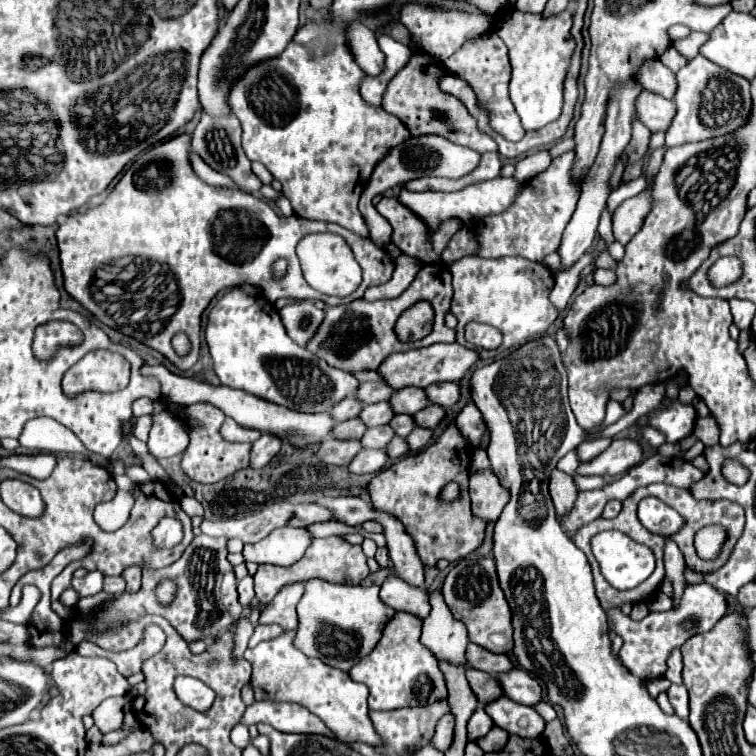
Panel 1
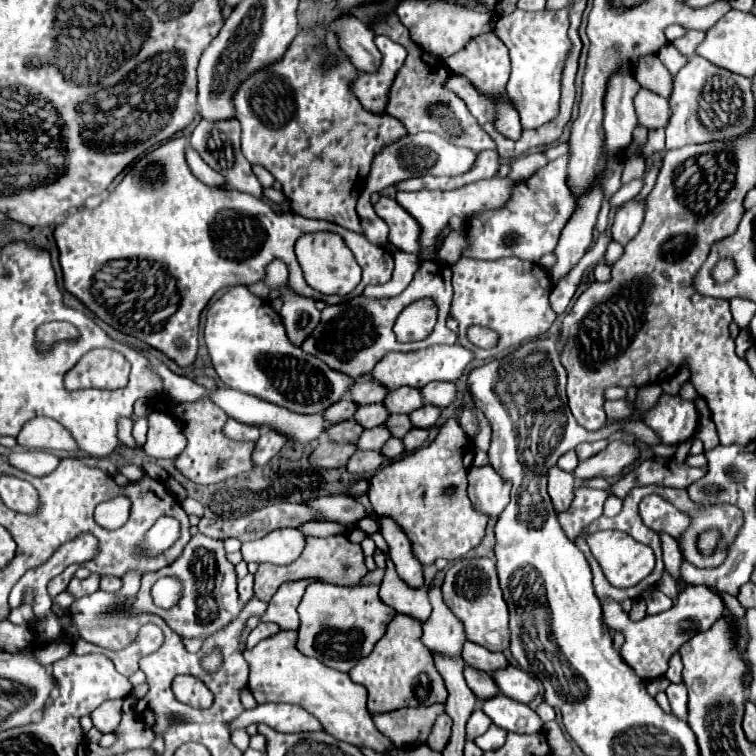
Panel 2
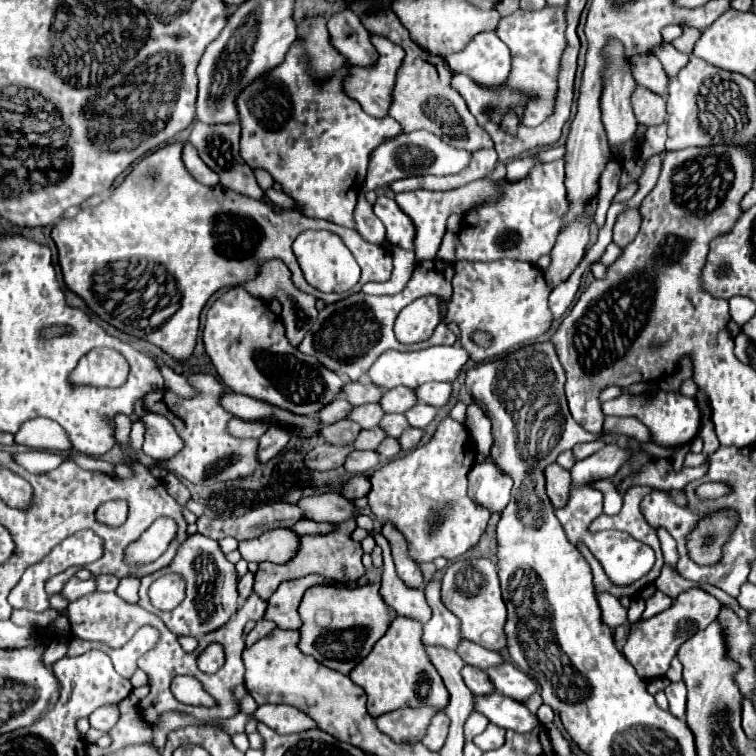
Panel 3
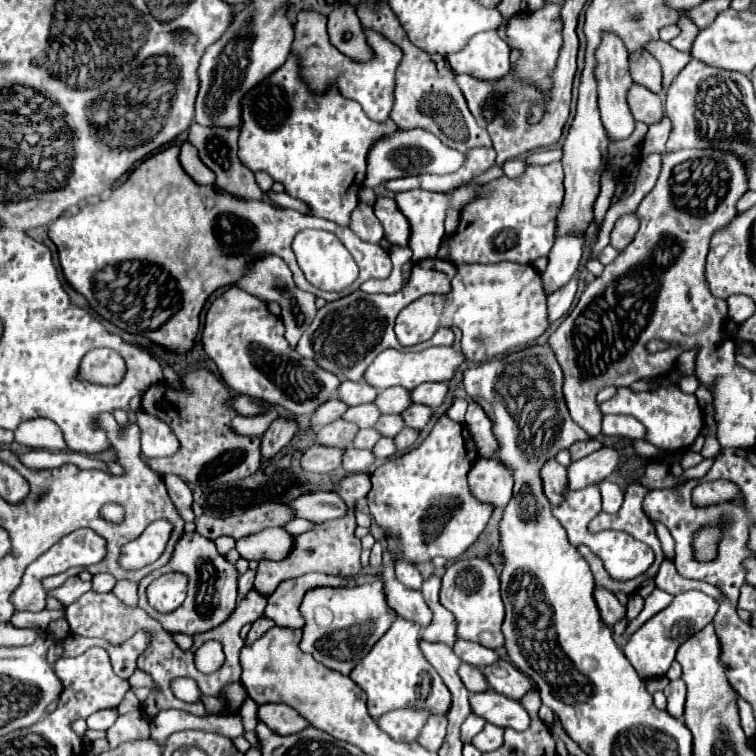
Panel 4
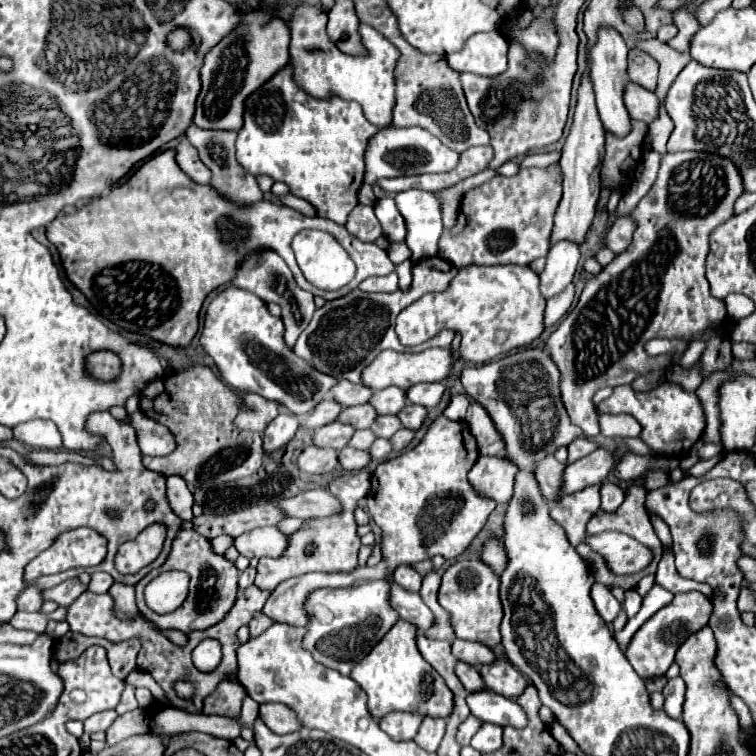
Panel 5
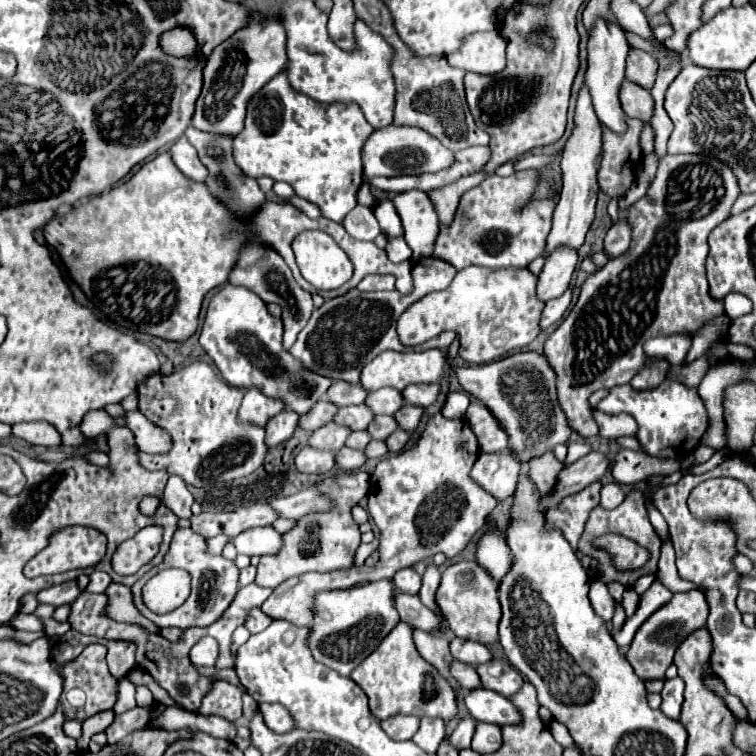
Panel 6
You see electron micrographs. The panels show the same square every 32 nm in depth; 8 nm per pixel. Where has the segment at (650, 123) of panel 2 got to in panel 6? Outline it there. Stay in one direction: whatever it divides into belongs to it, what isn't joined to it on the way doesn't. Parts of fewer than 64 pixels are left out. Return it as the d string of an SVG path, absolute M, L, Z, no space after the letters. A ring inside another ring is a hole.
M624 80L624 84L620 86L620 104L622 104L626 116L638 118L642 122L650 120L652 108L654 108L654 100L652 100L650 92L628 80Z

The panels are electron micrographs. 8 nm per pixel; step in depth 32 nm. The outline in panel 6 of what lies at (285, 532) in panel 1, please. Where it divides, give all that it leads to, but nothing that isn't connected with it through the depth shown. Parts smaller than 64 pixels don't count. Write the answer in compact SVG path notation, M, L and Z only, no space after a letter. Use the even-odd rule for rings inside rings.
M270 526L250 528L234 538L238 554L276 554L280 550L280 544L280 534Z

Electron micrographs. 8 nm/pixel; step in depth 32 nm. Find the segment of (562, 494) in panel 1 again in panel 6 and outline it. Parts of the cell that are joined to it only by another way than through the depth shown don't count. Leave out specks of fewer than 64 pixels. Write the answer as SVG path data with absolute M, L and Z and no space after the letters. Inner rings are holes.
M544 452L542 456L534 456L528 460L528 478L536 484L536 490L542 494L548 494L554 484L558 472L564 468L560 460L556 460L554 452Z

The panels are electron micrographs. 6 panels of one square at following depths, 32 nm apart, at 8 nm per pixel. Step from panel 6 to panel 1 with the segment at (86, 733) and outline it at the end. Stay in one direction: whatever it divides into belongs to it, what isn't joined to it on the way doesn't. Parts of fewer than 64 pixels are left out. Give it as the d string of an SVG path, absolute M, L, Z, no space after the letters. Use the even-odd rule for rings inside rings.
M130 694L128 696L118 696L118 698L108 698L92 712L94 724L100 728L102 734L118 730L122 726L122 716L124 716L122 706L128 702L128 698L130 698Z

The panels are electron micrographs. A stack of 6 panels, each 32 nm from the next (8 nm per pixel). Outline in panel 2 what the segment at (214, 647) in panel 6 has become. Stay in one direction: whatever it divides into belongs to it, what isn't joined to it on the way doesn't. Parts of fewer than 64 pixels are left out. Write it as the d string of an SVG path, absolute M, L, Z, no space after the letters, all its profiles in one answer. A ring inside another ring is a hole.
M214 648L208 656L204 656L204 660L202 660L202 668L206 670L206 672L214 672L216 668L220 668L220 664L222 664L222 656L220 656L220 650L218 648Z

